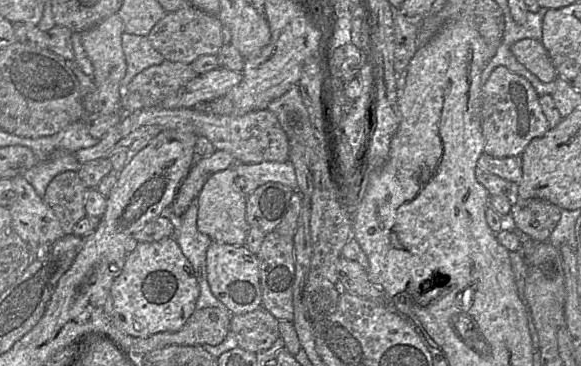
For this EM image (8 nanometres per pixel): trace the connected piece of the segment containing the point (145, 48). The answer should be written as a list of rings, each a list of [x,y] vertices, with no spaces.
[[[123,33],[122,49],[126,59],[126,74],[122,80],[125,89],[131,80],[143,70],[161,64],[165,58],[154,49],[147,36]]]

